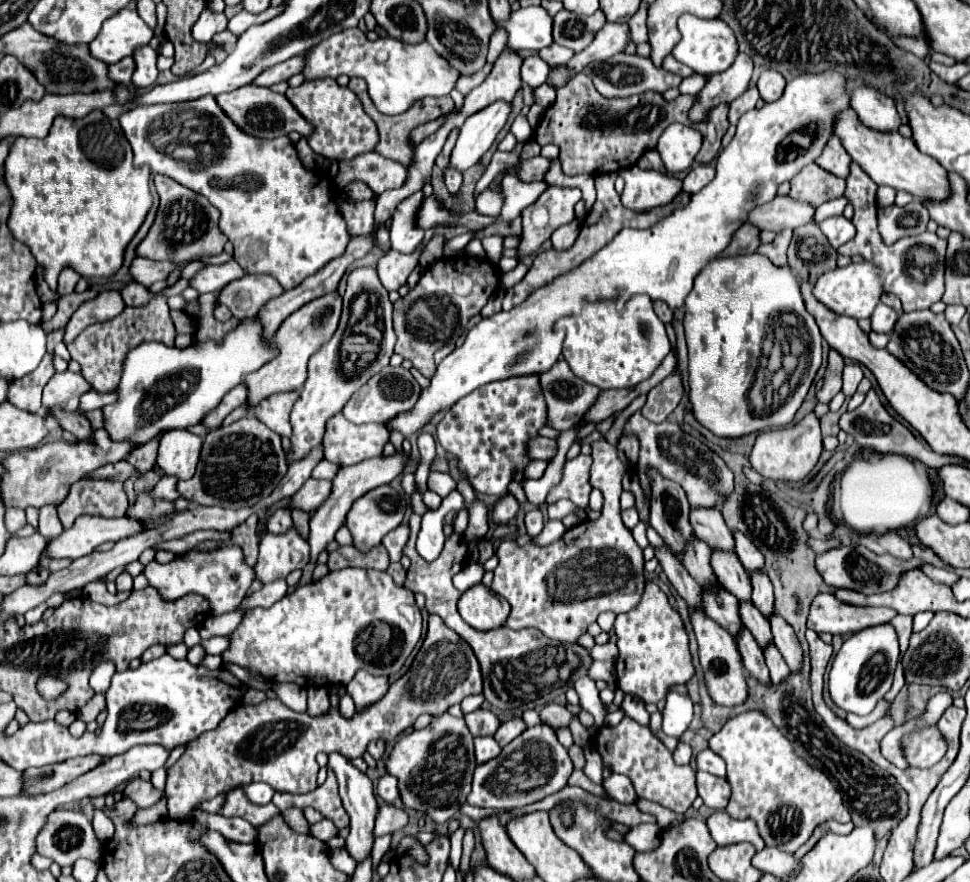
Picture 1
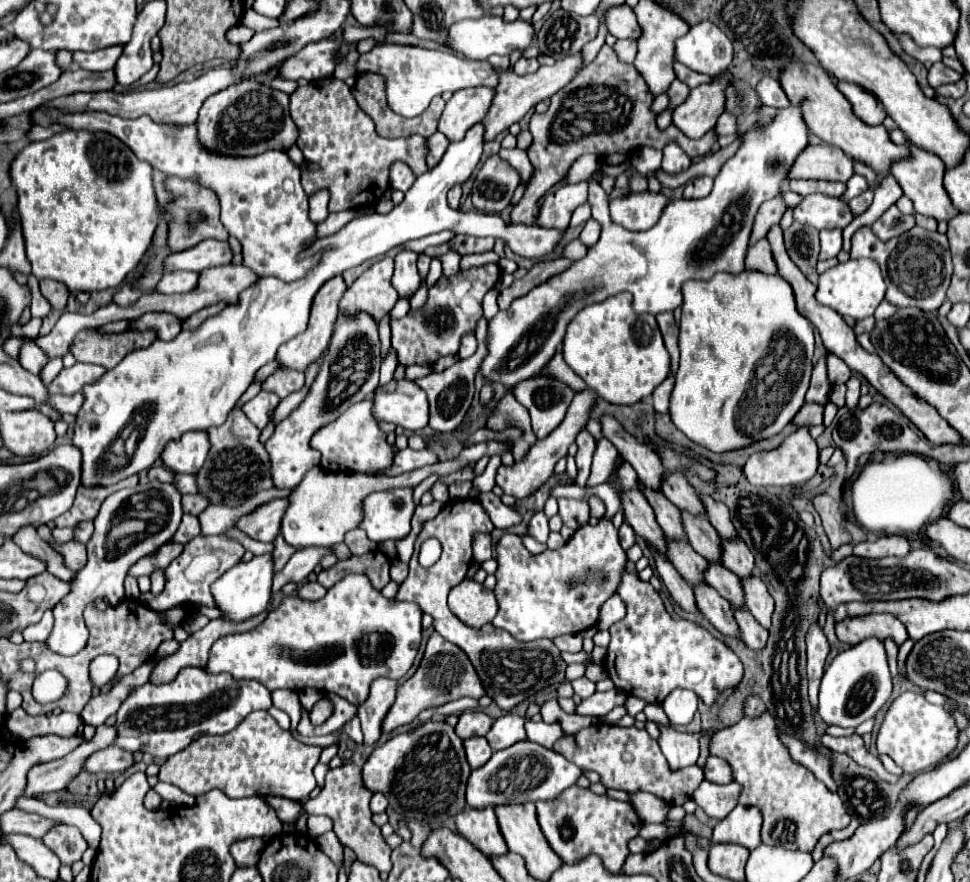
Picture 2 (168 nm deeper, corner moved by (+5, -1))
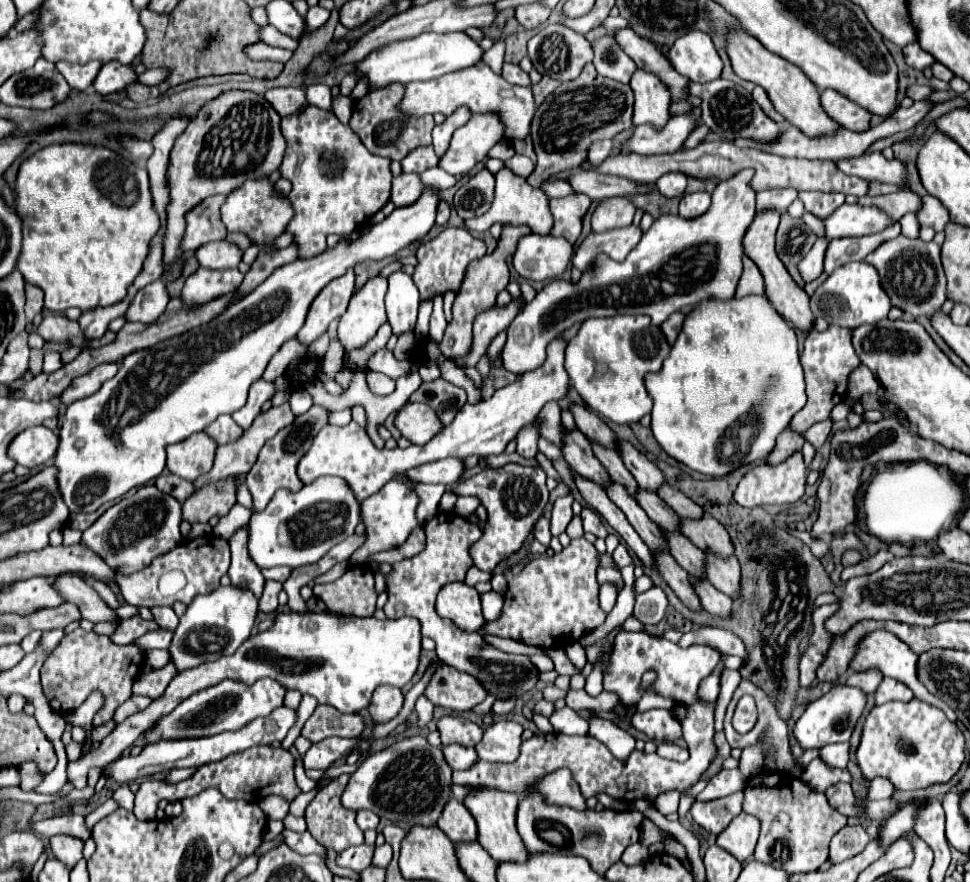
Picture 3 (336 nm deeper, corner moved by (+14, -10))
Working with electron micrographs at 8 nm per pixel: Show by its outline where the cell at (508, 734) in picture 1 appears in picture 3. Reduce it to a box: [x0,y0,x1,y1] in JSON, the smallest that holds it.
[476,720,524,762]

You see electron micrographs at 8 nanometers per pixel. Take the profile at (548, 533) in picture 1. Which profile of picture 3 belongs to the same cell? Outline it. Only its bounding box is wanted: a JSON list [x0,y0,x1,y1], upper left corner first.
[552,496,574,536]

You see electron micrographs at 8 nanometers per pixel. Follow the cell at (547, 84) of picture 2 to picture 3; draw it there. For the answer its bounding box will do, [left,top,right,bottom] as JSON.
[438,116,504,176]

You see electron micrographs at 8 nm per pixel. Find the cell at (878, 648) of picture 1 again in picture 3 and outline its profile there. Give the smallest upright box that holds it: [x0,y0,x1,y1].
[794,686,866,750]

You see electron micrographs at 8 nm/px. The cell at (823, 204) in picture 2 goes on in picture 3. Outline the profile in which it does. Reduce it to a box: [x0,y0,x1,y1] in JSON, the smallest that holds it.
[824,206,896,238]

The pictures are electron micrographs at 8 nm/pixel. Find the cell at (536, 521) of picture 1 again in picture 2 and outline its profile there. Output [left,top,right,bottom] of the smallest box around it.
[527,511,549,543]

